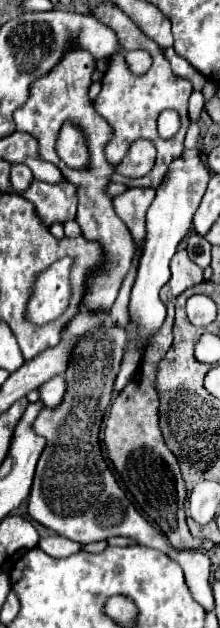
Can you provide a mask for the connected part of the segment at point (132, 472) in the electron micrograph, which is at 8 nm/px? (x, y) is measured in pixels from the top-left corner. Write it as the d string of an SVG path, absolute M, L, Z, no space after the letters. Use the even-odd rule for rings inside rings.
M178 250L170 262L170 280L166 282L164 290L160 290L160 298L168 308L168 316L164 324L154 334L150 346L142 354L142 364L134 372L128 386L118 394L112 402L106 420L104 420L104 444L108 450L108 458L112 460L114 468L118 470L124 486L132 492L140 508L156 522L162 532L168 536L170 544L178 550L192 546L192 536L186 526L184 518L184 500L186 500L186 486L176 462L176 456L166 448L162 432L158 428L158 394L154 390L156 378L156 364L164 358L168 348L172 346L172 326L174 326L174 304L170 304L180 292L190 286L202 282L202 270L188 258L186 250Z

